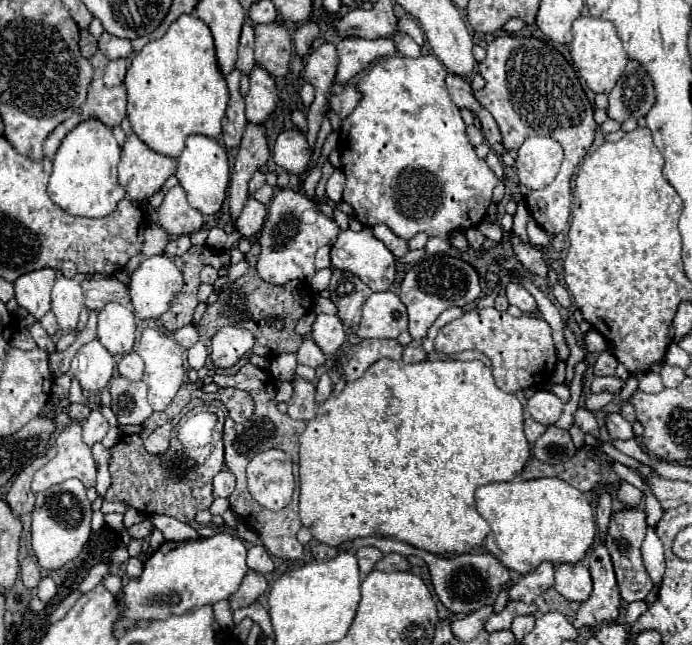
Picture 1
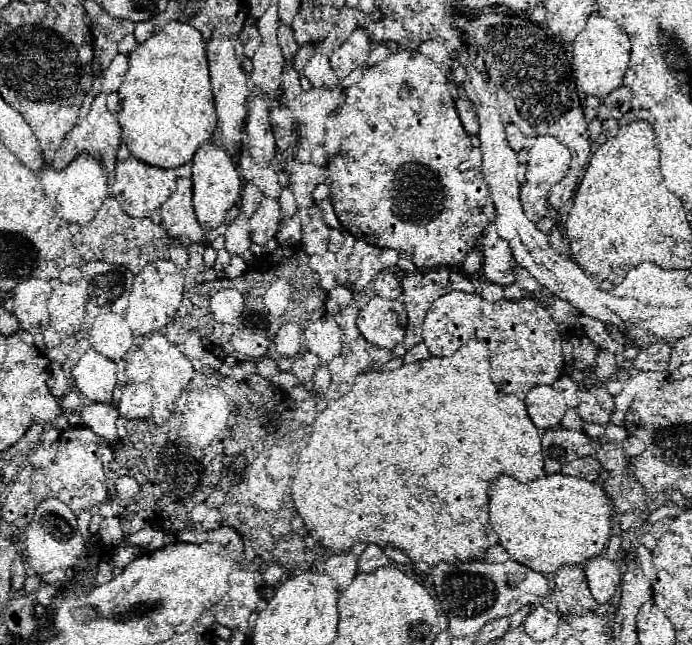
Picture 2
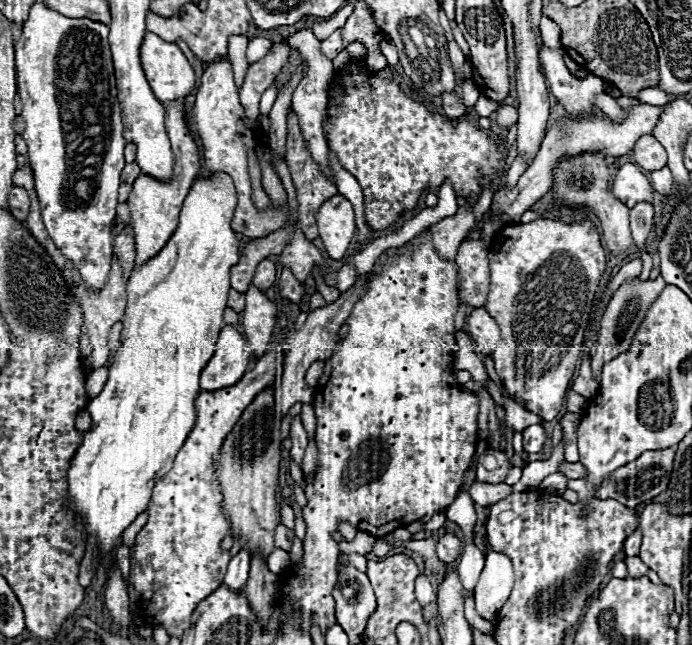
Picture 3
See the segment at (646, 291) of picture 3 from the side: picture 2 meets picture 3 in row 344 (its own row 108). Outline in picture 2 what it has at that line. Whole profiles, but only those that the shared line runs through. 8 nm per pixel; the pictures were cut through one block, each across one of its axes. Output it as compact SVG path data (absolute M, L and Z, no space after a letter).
M620 86L618 90L610 92L600 108L598 108L598 118L600 120L618 120L622 118L626 112L630 112L630 90L626 90L626 86Z

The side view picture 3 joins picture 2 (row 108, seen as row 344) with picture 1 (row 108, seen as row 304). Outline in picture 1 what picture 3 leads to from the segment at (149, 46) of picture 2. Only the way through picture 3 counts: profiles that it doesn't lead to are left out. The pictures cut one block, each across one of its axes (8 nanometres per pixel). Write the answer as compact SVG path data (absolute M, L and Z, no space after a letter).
M182 14L170 24L168 32L160 40L148 42L134 56L124 78L124 86L128 94L128 120L132 124L132 130L150 150L158 154L176 158L180 156L182 146L190 134L204 134L208 138L218 138L222 132L220 122L228 106L228 86L216 64L214 40L210 28L196 16Z

